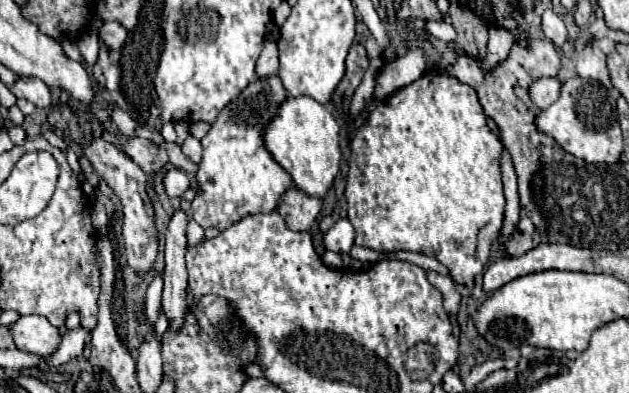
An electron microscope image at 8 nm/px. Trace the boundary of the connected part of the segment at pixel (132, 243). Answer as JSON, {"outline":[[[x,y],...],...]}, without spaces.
{"outline":[[[94,138],[86,148],[84,148],[86,158],[92,162],[94,172],[98,174],[98,178],[102,178],[112,190],[114,194],[120,198],[122,202],[122,212],[124,212],[124,226],[122,226],[122,236],[124,236],[124,246],[126,246],[126,256],[128,256],[128,264],[142,276],[146,274],[158,254],[158,230],[156,226],[152,226],[152,206],[146,194],[146,182],[148,176],[144,174],[144,170],[134,164],[132,160],[128,160],[128,156],[124,156],[116,146],[104,142],[102,138]]]}

